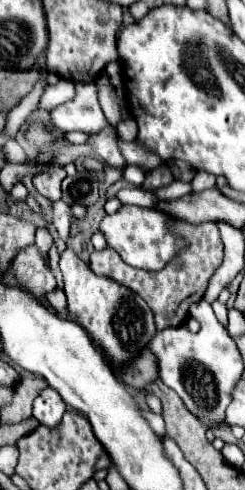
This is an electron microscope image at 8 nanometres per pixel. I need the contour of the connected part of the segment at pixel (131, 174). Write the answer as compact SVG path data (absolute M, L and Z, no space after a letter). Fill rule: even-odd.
M133 165L125 167L125 171L123 171L123 179L129 181L131 185L135 185L135 187L139 187L143 183L143 177L145 177L145 173L139 167L133 167Z

